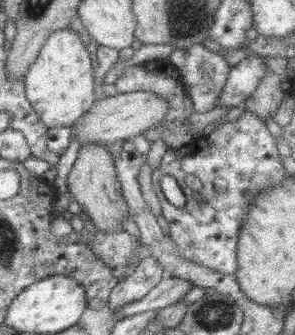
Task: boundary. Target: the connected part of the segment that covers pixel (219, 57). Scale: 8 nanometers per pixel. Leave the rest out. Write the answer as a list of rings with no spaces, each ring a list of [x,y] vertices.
[[[199,44],[187,47],[187,49],[175,49],[171,54],[171,58],[184,76],[185,83],[189,88],[188,91],[196,104],[195,110],[197,112],[207,113],[221,106],[223,90],[227,88],[230,70],[233,70],[233,65],[229,64],[222,53],[212,50],[205,44]]]

